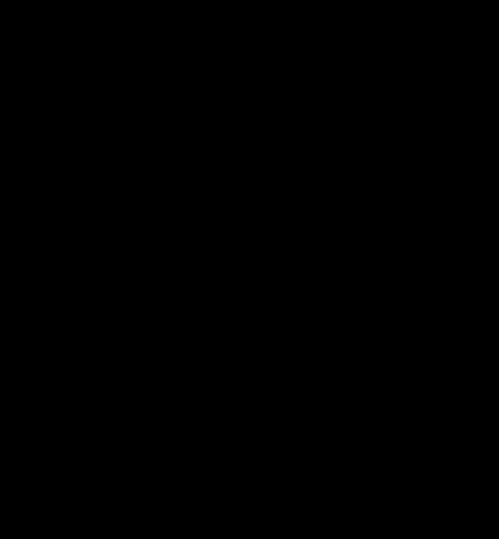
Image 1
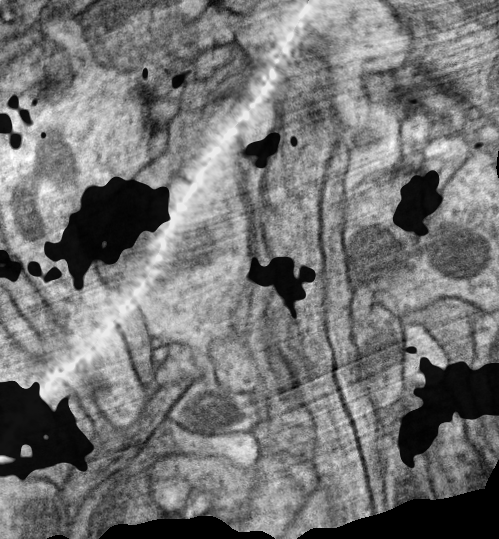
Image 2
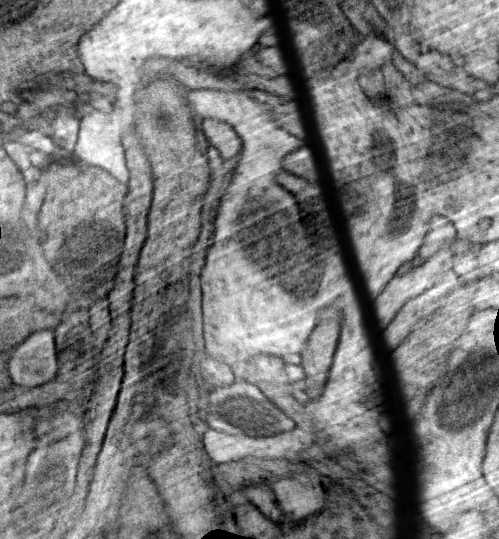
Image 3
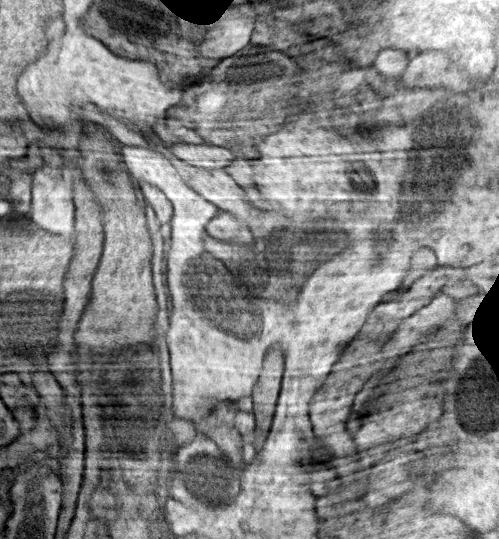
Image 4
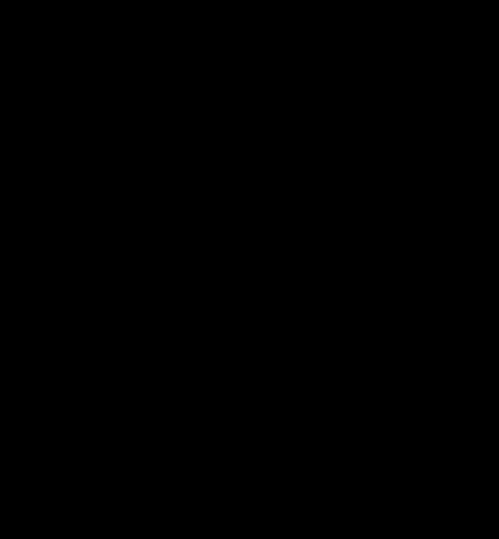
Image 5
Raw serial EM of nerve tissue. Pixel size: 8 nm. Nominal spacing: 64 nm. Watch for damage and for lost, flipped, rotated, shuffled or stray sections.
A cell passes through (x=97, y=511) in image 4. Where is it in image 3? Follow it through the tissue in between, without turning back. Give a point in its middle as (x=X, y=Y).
(x=150, y=436)

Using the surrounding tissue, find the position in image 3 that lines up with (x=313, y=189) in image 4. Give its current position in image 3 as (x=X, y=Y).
(x=338, y=139)

